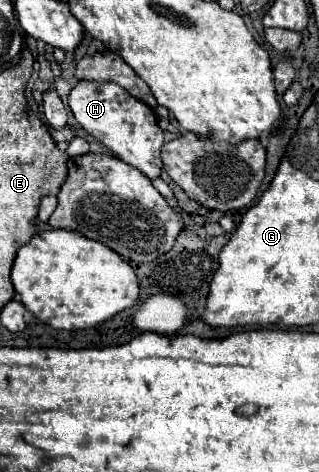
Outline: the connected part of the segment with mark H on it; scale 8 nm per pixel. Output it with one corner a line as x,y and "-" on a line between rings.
83,81
77,83
69,93
69,107
75,115
75,121
95,139
99,139
113,155
123,159
125,163
139,169
149,179
159,177
161,165
161,147
163,147
163,131
157,125
157,115
149,105
137,101
129,91
125,91
117,83
97,83

